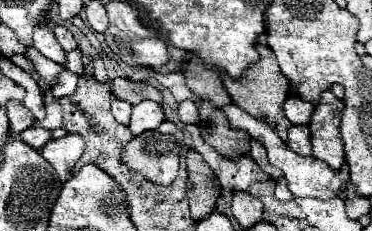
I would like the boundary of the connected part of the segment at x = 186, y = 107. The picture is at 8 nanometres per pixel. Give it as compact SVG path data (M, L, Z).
M186 100L178 108L178 118L184 124L198 124L198 106L192 100Z

